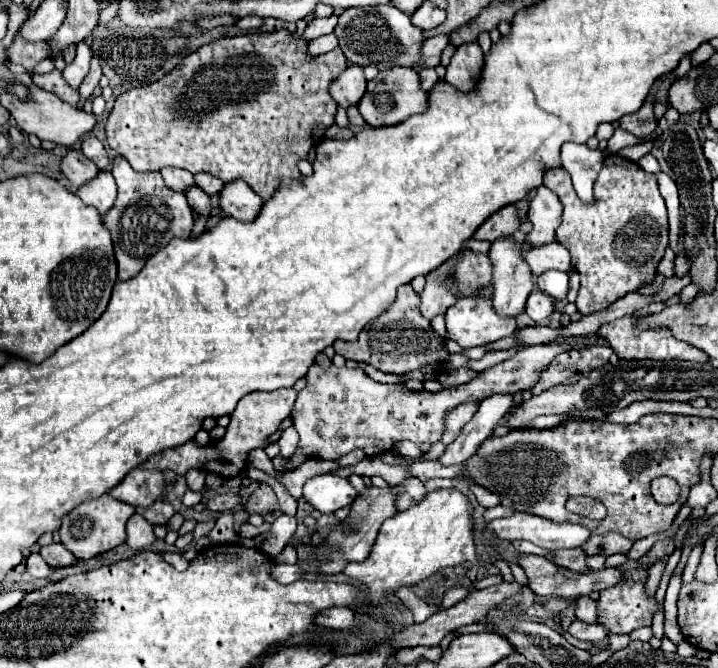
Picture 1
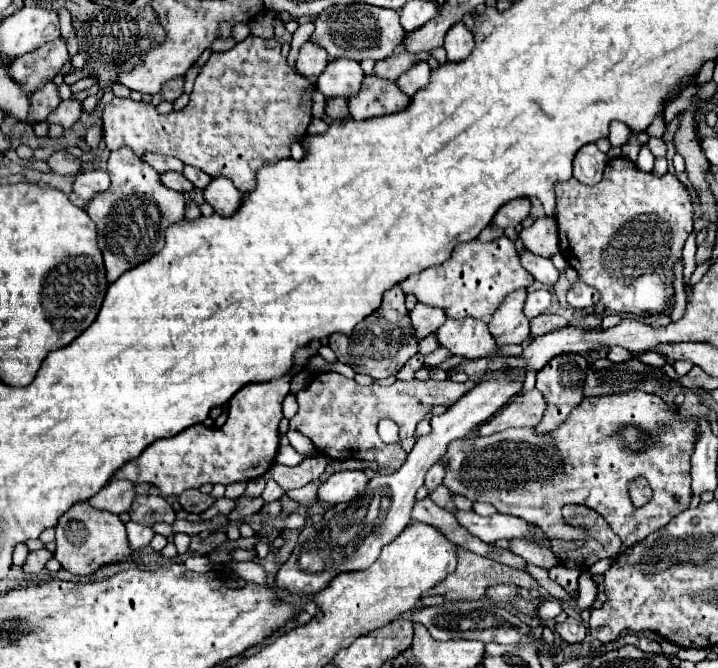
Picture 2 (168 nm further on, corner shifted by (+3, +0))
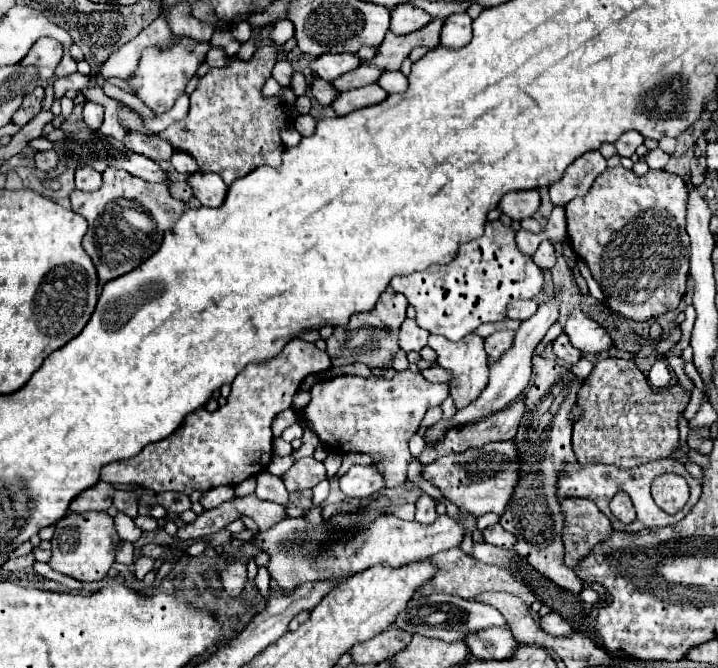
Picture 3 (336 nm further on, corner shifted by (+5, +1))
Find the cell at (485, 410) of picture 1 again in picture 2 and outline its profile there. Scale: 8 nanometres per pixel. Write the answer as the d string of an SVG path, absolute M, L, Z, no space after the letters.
M437 462L433 468L429 468L429 472L427 472L427 476L425 476L425 488L427 488L429 494L439 488L439 484L441 484L441 480L443 480L443 474L445 474L445 468L443 468L441 462Z

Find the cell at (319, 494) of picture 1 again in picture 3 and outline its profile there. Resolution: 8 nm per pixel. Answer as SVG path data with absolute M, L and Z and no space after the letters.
M353 465L345 475L339 477L339 489L347 497L365 499L365 497L377 493L383 487L385 487L385 481L373 465L369 465L369 467Z

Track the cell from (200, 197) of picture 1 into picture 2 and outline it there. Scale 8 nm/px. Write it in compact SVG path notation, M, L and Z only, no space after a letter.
M173 170L163 172L163 174L161 174L161 182L163 182L167 188L177 190L177 192L189 194L189 192L193 190L193 184L189 184L189 180L185 180L185 176L183 176L181 172L173 172Z

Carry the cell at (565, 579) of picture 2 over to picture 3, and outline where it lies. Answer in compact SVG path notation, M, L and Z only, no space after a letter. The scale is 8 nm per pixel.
M535 357L533 367L535 379L523 393L527 415L523 415L523 423L519 425L519 431L515 435L523 477L527 479L519 481L519 487L515 489L515 499L511 501L511 507L507 507L499 523L503 529L511 531L517 537L515 551L523 555L529 565L533 565L555 585L579 595L583 583L577 577L575 569L569 569L563 563L563 515L559 515L559 501L555 499L555 475L559 475L563 463L575 463L575 453L571 449L571 411L577 403L577 393L583 381L579 381L579 377L569 367L557 363L555 359Z

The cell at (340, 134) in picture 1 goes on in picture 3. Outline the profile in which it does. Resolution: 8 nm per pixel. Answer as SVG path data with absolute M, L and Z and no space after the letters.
M299 115L295 119L295 129L303 135L303 137L309 137L315 133L315 119L311 115Z

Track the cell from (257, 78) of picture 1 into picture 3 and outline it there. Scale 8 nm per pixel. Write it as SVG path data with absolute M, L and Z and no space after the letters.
M275 45L259 47L251 59L229 57L225 67L211 67L207 75L199 79L197 89L191 93L191 109L187 117L173 123L161 133L153 133L145 127L139 113L131 111L127 105L119 107L119 123L125 131L139 131L147 135L157 135L159 139L173 145L175 151L191 155L201 173L217 173L231 185L233 181L249 175L261 165L279 167L285 145L281 141L281 129L293 125L291 111L277 97L265 97L261 93L269 73L277 61Z

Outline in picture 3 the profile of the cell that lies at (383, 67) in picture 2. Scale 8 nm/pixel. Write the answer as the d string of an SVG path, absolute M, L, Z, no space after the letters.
M361 63L355 71L351 71L351 75L343 75L343 79L335 79L335 87L337 91L349 91L355 87L365 87L371 83L377 83L377 79L385 73L385 69L377 67L377 65L369 65L369 63Z

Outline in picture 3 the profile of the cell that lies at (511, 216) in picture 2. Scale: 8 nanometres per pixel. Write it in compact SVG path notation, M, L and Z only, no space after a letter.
M535 189L507 193L501 199L501 203L499 203L497 209L503 215L511 217L511 221L523 221L523 219L531 217L539 209L539 193Z

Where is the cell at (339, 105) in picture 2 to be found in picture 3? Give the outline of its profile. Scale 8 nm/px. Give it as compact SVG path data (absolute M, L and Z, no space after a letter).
M315 77L315 79L311 81L311 95L313 95L323 107L329 107L329 105L335 101L335 97L339 95L339 91L337 91L335 87L331 87L331 83L323 83L323 79Z

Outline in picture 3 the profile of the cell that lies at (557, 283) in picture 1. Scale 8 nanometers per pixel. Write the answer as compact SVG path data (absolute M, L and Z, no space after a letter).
M517 231L517 247L519 247L519 251L523 251L523 255L527 255L527 257L533 257L535 255L535 251L537 251L537 247L539 247L539 243L543 241L545 237L543 237L543 233L539 233L539 235L535 235L535 233L529 233L529 231Z

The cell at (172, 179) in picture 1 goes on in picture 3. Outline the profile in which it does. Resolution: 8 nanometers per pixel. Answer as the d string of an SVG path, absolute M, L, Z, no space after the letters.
M129 131L125 135L125 145L127 145L127 149L131 149L139 155L145 155L147 159L153 159L153 161L169 161L173 155L171 145L161 143L159 137L155 137L155 135L143 135L137 131Z

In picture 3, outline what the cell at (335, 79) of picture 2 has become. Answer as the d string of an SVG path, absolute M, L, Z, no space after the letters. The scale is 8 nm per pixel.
M327 53L327 55L317 57L311 63L311 69L317 77L333 83L337 77L353 71L359 65L361 65L361 61L351 53Z

